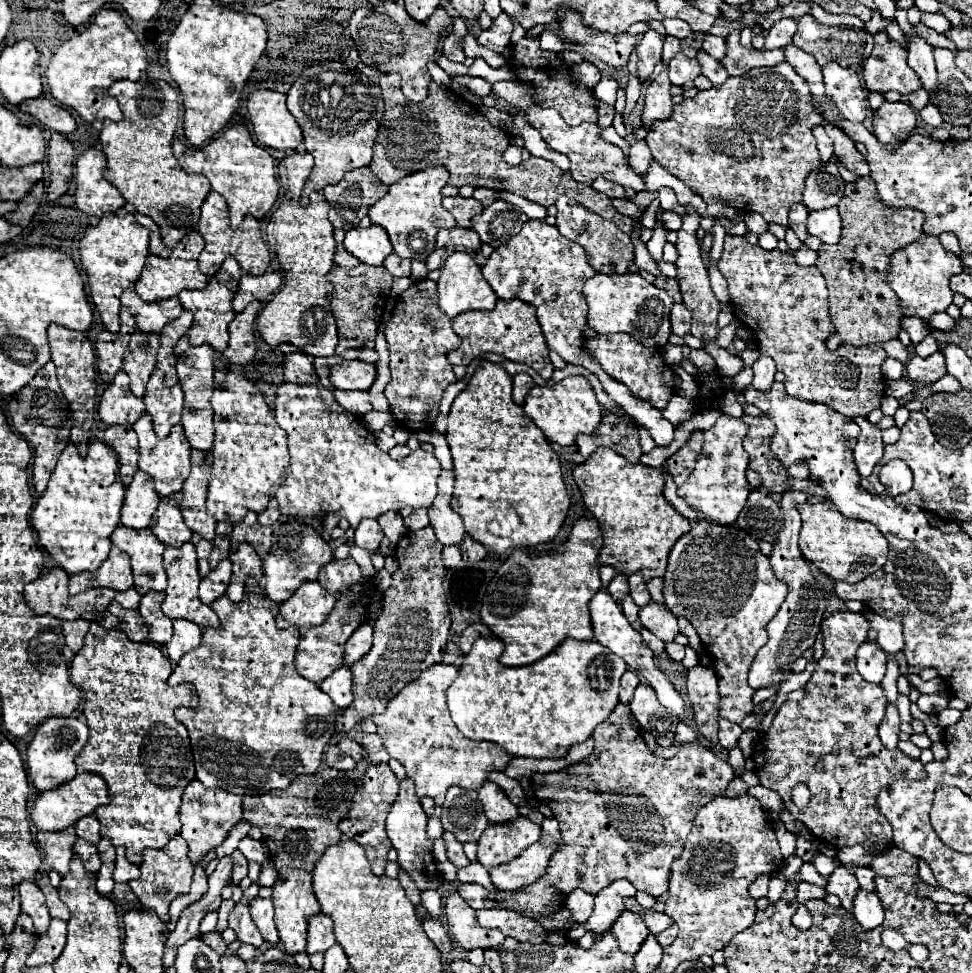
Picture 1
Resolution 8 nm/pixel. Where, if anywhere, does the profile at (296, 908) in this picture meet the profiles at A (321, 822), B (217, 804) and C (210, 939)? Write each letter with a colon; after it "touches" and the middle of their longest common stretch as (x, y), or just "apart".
A: touches (300, 869)
B: apart
C: apart

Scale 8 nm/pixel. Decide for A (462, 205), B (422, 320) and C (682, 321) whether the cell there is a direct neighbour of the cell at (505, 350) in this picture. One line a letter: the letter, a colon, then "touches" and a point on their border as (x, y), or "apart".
A: apart
B: touches (453, 348)
C: apart

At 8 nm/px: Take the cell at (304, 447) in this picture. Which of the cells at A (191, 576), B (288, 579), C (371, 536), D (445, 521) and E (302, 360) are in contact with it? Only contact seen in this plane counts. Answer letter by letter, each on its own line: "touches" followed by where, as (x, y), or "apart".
A: apart
B: touches (297, 520)
C: touches (365, 518)
D: touches (437, 490)
E: touches (302, 383)

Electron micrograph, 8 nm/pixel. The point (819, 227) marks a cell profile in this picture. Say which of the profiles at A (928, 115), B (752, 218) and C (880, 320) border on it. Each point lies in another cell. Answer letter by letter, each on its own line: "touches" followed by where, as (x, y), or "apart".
A: apart
B: apart
C: touches (841, 228)

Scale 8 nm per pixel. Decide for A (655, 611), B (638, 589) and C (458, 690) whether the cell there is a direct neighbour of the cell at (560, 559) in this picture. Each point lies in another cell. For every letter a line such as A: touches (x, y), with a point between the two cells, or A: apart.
A: apart
B: apart
C: touches (537, 659)

